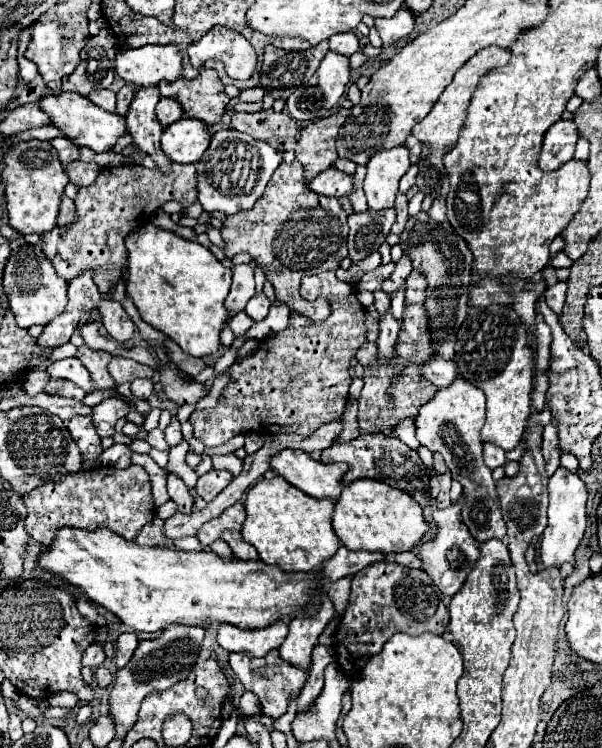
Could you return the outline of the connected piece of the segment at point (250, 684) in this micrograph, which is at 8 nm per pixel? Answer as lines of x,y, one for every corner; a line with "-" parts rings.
270,650
266,654
266,658
250,658
250,664
244,664
244,654
230,654
230,666
234,670
234,674
240,678
240,682
244,684
246,690
252,690
260,704
262,704
262,712
270,718
280,718
286,710
290,700
294,700
294,696
300,694
304,682
306,682
306,670
298,668
294,664
288,664
286,660
280,658
278,650

